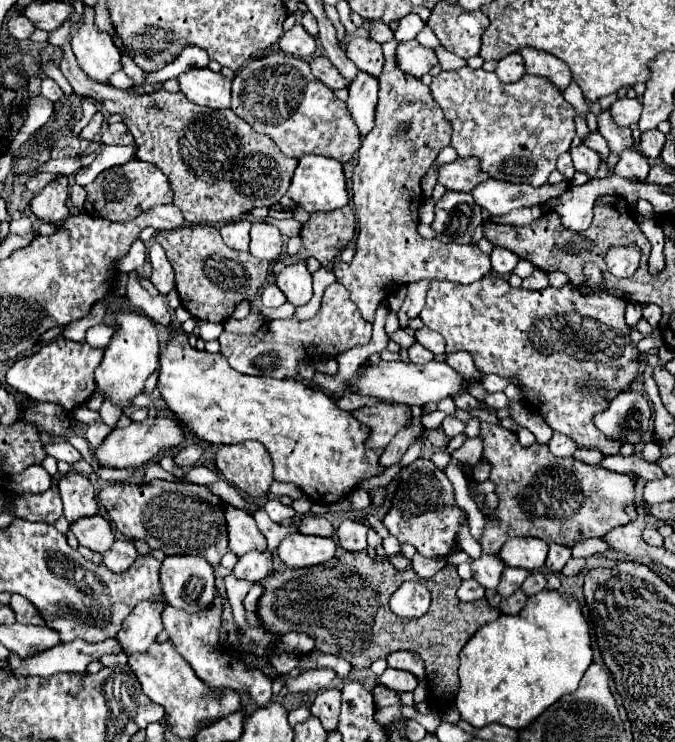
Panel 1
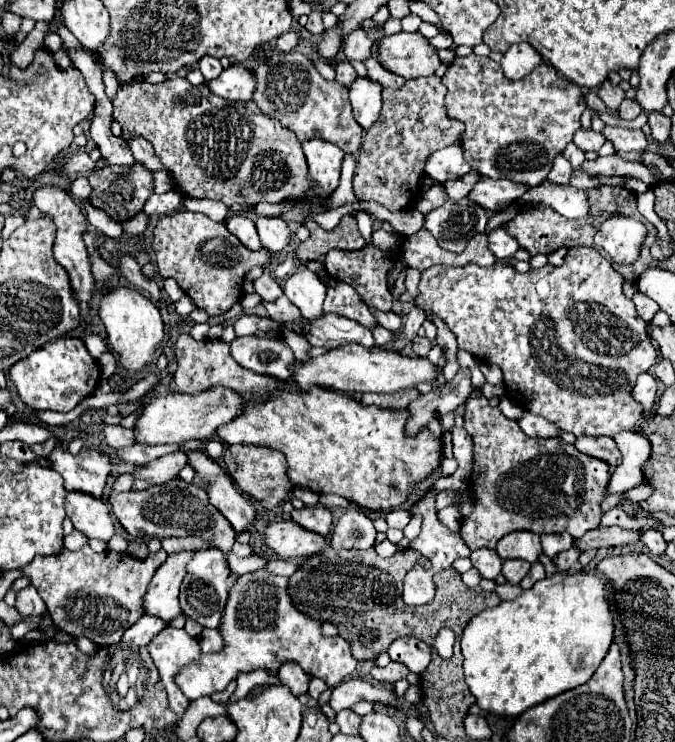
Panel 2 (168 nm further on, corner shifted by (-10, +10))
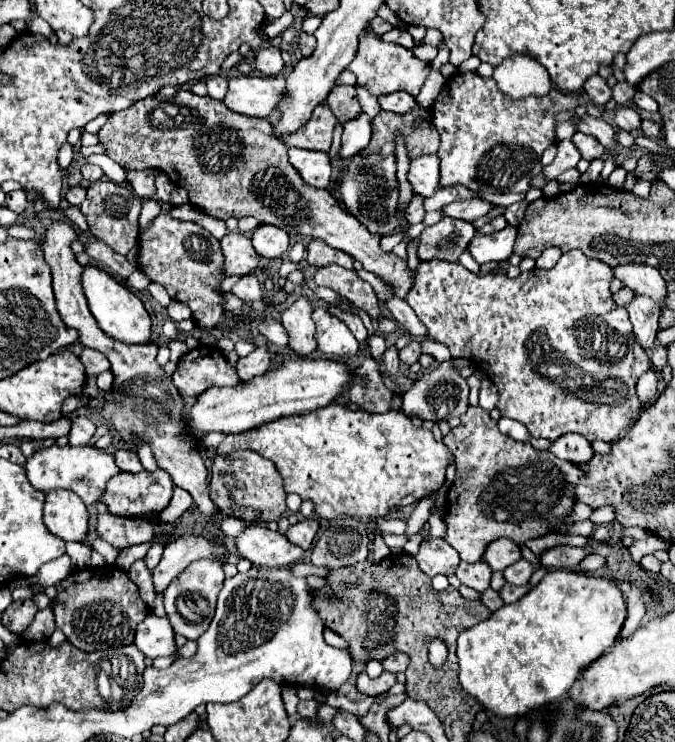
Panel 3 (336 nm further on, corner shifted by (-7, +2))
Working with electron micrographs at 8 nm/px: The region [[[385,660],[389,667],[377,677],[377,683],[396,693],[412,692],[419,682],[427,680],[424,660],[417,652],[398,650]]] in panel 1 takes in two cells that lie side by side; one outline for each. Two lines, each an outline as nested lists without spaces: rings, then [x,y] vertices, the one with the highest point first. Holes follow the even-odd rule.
[[[398,650],[392,652],[385,660],[387,660],[389,668],[397,668],[398,670],[411,672],[418,678],[419,682],[427,680],[424,660],[422,660],[417,652]]]
[[[388,667],[382,675],[377,677],[377,683],[396,693],[401,693],[415,690],[419,680],[411,672]]]

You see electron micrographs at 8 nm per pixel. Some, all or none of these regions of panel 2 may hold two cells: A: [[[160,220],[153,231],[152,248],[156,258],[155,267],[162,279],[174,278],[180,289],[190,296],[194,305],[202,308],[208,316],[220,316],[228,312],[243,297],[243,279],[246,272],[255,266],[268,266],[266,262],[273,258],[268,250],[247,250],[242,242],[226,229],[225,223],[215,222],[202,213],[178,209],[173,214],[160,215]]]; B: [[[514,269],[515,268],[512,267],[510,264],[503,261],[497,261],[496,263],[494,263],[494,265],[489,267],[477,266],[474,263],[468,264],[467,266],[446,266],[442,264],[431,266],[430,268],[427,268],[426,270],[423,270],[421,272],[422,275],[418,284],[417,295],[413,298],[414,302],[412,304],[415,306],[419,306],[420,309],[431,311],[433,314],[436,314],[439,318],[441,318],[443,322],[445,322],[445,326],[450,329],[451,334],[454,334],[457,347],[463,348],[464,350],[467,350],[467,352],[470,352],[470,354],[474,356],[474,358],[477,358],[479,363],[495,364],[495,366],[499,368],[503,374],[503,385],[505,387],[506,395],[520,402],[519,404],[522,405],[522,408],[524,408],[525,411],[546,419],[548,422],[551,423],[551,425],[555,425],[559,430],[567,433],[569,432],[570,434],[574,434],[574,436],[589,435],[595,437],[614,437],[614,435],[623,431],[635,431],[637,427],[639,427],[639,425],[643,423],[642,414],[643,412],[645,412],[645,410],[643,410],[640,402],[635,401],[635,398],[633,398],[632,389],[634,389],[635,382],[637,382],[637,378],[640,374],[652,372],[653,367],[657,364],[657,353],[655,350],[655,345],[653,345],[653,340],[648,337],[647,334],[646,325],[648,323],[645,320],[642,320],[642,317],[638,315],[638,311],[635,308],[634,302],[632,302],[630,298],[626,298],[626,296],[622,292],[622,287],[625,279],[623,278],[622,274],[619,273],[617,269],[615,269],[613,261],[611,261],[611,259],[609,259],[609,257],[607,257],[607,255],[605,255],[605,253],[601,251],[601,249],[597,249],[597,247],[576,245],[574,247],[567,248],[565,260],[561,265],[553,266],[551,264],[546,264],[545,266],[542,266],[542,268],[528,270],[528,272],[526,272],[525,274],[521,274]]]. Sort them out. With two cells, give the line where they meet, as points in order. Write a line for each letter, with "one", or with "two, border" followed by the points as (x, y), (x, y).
A: one
B: one

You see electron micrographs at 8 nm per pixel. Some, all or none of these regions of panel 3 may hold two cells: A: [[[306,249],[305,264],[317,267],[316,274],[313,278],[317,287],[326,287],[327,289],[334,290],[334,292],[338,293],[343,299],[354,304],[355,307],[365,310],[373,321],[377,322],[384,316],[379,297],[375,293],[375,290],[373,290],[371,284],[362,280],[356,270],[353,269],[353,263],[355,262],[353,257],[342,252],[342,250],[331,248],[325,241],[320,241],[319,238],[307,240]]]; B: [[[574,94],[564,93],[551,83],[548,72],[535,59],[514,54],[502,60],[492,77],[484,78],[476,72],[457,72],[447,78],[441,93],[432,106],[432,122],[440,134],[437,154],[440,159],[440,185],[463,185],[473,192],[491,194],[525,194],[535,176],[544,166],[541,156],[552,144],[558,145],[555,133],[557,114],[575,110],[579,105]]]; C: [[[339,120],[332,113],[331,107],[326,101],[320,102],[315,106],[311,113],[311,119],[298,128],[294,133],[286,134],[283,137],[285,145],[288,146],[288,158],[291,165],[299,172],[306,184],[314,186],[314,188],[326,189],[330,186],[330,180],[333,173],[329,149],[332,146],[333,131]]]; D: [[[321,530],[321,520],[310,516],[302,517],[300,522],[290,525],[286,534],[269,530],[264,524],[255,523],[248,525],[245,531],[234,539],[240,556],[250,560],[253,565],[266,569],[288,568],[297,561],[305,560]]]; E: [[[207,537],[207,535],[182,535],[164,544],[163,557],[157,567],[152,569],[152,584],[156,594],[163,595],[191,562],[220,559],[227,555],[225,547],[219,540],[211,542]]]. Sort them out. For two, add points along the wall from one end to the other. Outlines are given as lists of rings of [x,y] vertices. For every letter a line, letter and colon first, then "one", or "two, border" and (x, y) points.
A: two, border (317, 269), (329, 263), (352, 269)
B: two, border (492, 76), (496, 85), (511, 98), (542, 96), (553, 86)
C: two, border (288, 147), (303, 147), (327, 152)
D: two, border (286, 534), (286, 538), (289, 541), (299, 545), (307, 553)
E: one

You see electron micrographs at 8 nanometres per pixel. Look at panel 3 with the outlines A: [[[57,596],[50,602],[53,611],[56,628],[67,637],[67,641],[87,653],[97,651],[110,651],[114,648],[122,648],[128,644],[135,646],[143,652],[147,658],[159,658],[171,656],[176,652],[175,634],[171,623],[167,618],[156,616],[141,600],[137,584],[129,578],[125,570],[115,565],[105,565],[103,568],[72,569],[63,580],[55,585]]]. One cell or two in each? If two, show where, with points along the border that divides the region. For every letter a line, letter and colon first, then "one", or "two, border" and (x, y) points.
A: two, border (149, 610), (135, 628), (134, 642)

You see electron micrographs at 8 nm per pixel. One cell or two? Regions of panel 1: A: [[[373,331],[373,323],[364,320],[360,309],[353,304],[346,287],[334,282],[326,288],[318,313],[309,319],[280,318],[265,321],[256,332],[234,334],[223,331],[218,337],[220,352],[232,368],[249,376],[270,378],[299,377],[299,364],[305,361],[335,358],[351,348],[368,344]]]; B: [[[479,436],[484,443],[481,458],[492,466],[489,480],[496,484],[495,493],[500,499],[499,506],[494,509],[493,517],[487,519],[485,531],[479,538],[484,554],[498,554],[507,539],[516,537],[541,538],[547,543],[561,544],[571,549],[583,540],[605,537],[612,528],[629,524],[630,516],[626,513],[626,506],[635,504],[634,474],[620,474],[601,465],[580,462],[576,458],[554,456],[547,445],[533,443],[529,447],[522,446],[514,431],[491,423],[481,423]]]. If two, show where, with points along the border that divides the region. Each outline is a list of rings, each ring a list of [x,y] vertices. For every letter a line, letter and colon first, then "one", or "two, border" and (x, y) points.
A: one
B: one

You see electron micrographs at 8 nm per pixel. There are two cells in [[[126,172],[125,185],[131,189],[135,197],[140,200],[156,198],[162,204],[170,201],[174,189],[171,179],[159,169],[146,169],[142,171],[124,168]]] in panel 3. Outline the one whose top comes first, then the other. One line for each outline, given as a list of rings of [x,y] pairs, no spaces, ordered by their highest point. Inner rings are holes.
[[[124,169],[127,175],[124,184],[128,189],[131,189],[132,194],[135,197],[139,197],[140,200],[155,197],[157,188],[155,185],[155,173],[153,172],[153,169],[142,171]]]
[[[153,169],[153,172],[155,173],[155,185],[157,188],[155,198],[165,205],[170,201],[170,195],[174,189],[174,185],[171,183],[171,179],[167,174],[161,172],[161,170]]]

